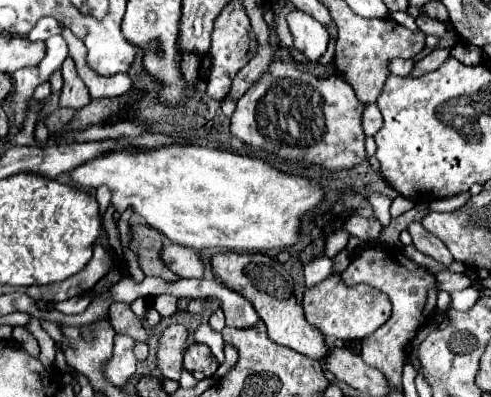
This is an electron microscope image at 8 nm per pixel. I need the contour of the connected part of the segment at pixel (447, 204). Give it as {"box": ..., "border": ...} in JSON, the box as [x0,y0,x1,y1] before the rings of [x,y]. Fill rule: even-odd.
{"box":[429,193,471,211],"border":[[[459,193],[453,197],[445,197],[445,199],[435,199],[429,203],[431,211],[457,211],[459,207],[463,207],[463,203],[467,203],[471,197],[471,193]]]}

